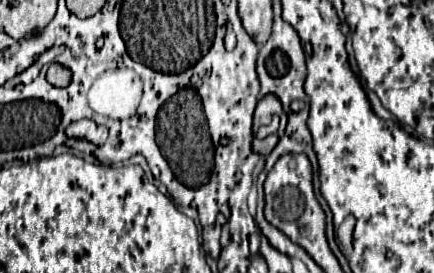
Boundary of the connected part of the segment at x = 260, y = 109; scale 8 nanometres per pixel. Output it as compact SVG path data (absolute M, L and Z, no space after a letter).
M265 95L263 99L259 99L255 115L253 115L253 129L257 131L261 125L269 125L273 115L279 115L285 121L285 113L281 109L281 103L275 95Z

